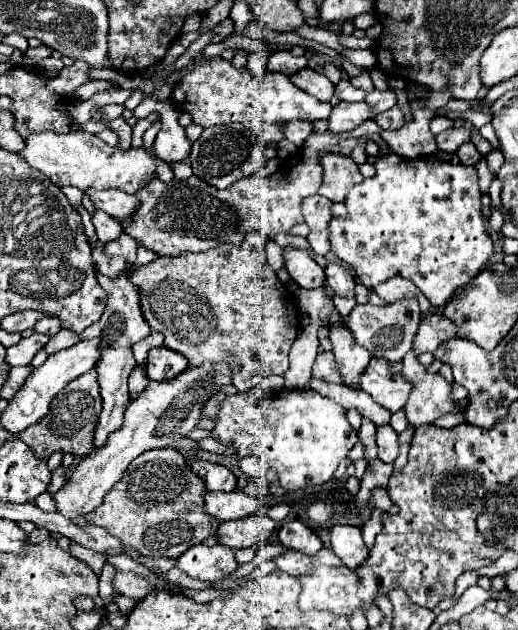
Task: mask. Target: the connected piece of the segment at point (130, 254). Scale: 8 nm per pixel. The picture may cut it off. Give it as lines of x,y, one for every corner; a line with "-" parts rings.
121,234
115,242
105,244
103,250
107,256
123,256
129,264
135,264
135,254
137,254
137,242
129,234

